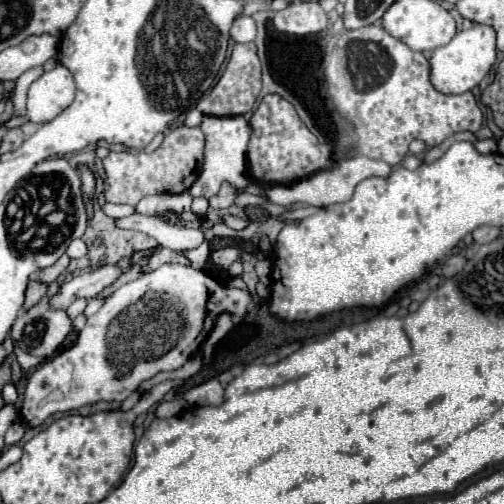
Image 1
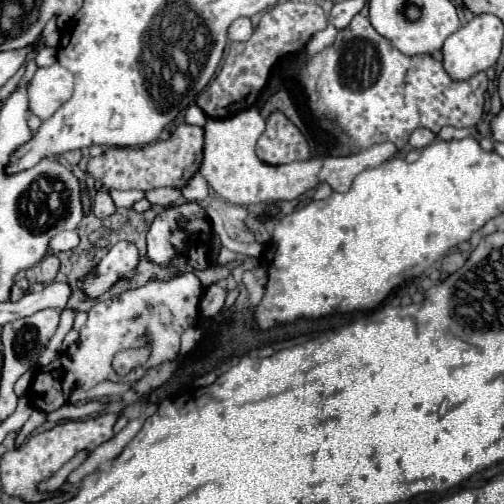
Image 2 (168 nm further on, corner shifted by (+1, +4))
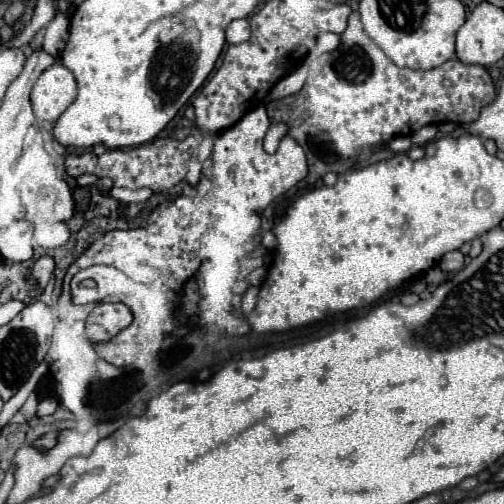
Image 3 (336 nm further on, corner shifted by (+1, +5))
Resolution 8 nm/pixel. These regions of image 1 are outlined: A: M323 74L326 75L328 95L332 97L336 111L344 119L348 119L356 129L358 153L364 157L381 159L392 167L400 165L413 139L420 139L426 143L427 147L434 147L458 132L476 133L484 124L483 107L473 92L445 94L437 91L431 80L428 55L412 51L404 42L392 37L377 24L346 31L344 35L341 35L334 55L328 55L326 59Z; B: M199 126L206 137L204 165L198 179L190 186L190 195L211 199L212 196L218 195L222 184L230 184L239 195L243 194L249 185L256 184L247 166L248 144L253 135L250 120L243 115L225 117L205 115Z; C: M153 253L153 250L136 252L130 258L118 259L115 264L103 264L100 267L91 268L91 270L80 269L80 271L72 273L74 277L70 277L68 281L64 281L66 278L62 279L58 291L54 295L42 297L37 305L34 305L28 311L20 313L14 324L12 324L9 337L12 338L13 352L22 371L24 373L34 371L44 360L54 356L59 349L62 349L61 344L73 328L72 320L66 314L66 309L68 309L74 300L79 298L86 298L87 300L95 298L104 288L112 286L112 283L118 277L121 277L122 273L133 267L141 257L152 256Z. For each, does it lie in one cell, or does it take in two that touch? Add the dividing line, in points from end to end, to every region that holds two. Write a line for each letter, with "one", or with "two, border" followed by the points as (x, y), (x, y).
A: one
B: one
C: two, border (49, 297), (46, 303), (52, 309), (65, 310)

